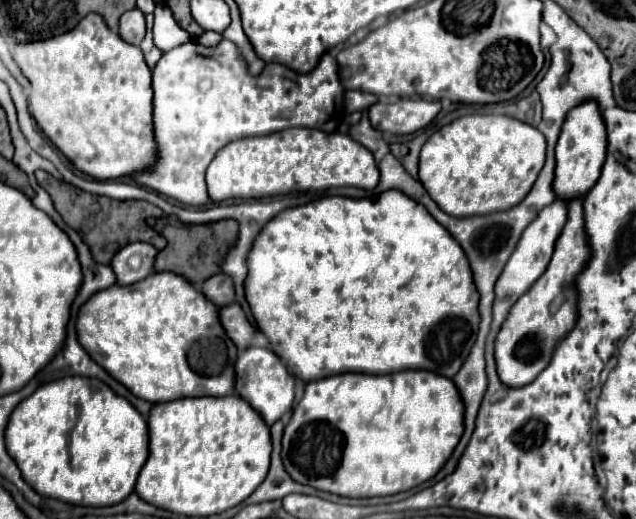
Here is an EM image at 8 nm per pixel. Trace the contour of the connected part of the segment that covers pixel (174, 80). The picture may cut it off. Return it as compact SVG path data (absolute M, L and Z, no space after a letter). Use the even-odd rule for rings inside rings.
M223 39L217 47L203 47L197 41L183 43L167 51L153 69L153 119L155 119L155 137L159 145L159 161L151 173L139 173L135 179L157 193L163 193L171 199L177 199L187 205L205 205L209 195L205 189L205 169L213 161L219 149L227 143L243 137L261 137L289 127L309 127L321 131L335 131L345 117L343 95L345 89L339 81L339 65L333 55L325 53L319 65L311 73L295 73L285 65L267 63L263 73L253 77L249 75L246 62L241 58L237 46ZM229 50L234 61L229 65Z

